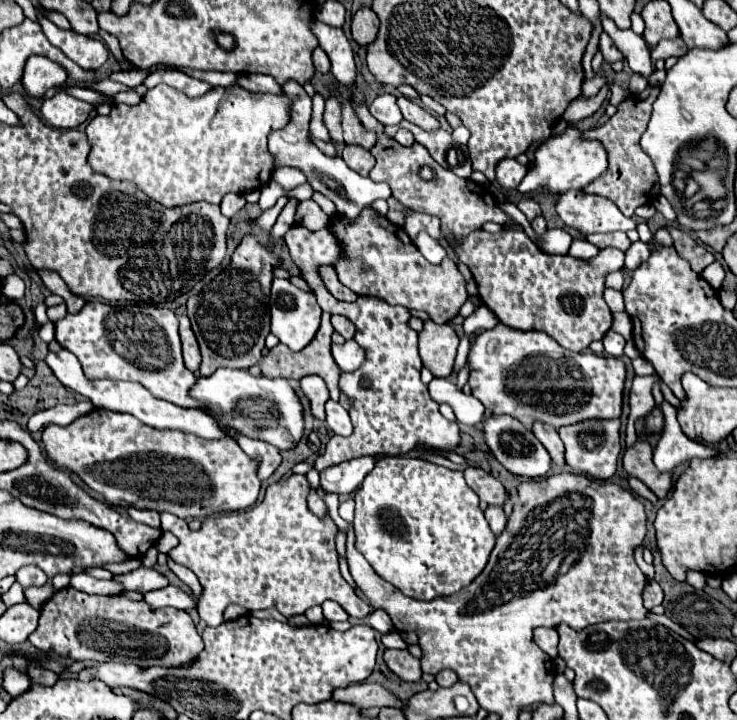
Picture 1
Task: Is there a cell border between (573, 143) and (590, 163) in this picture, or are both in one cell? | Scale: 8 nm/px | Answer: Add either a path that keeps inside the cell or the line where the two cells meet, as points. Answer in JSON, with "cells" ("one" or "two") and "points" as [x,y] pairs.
{"cells":"one","points":[[580,155]]}

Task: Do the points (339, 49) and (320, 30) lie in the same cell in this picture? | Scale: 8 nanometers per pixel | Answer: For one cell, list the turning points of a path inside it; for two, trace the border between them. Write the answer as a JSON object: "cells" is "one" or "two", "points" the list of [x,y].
{"cells":"one","points":[[334,40]]}

